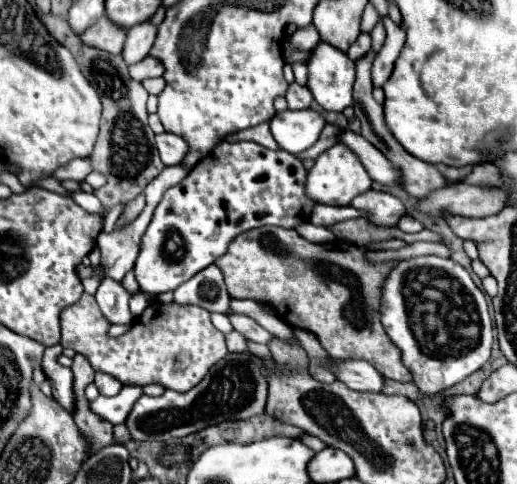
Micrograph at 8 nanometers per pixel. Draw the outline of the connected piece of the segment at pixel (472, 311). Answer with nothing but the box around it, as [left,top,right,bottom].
[381,256,493,396]

